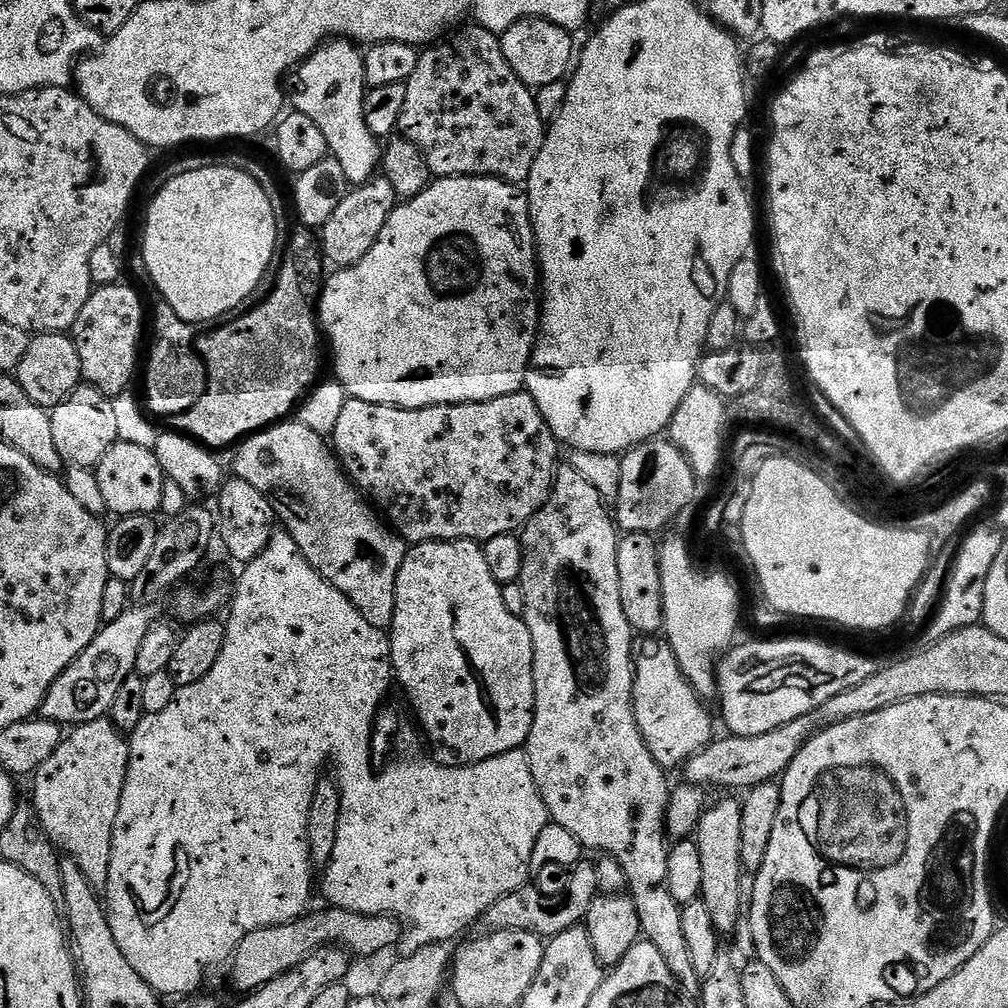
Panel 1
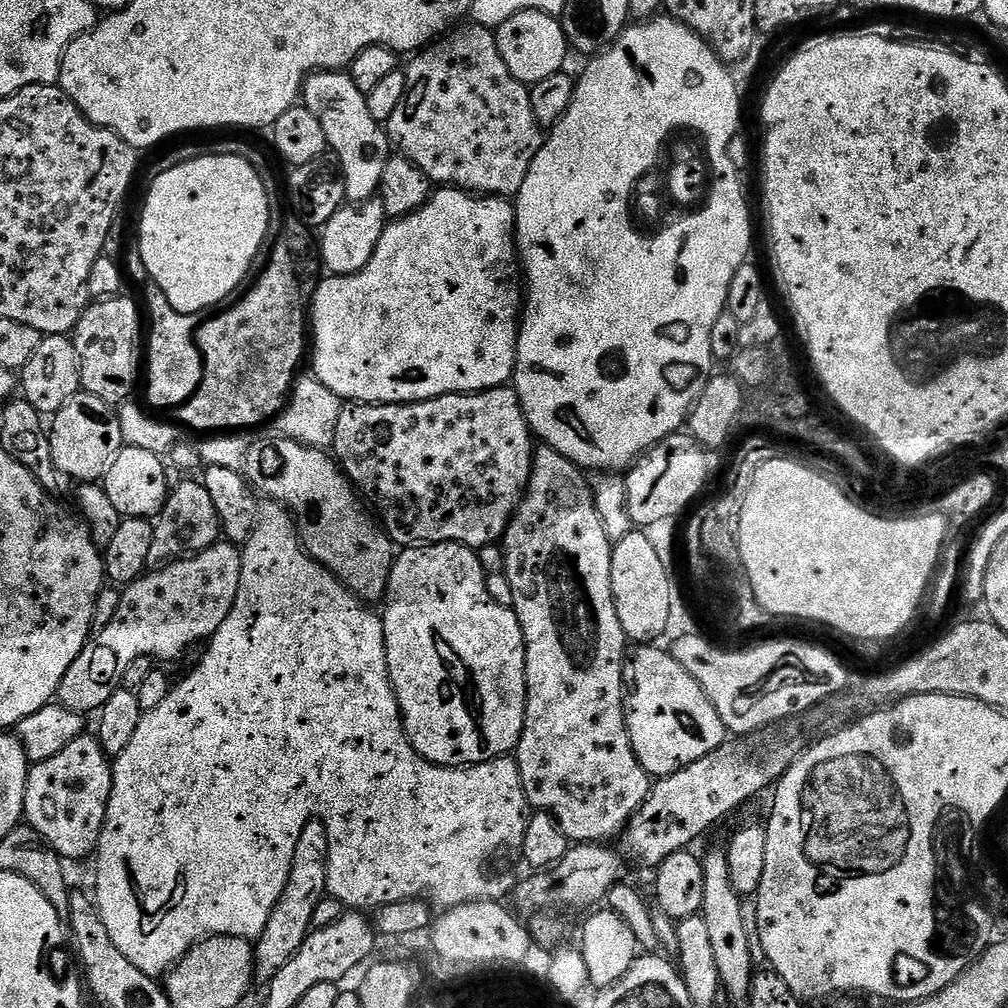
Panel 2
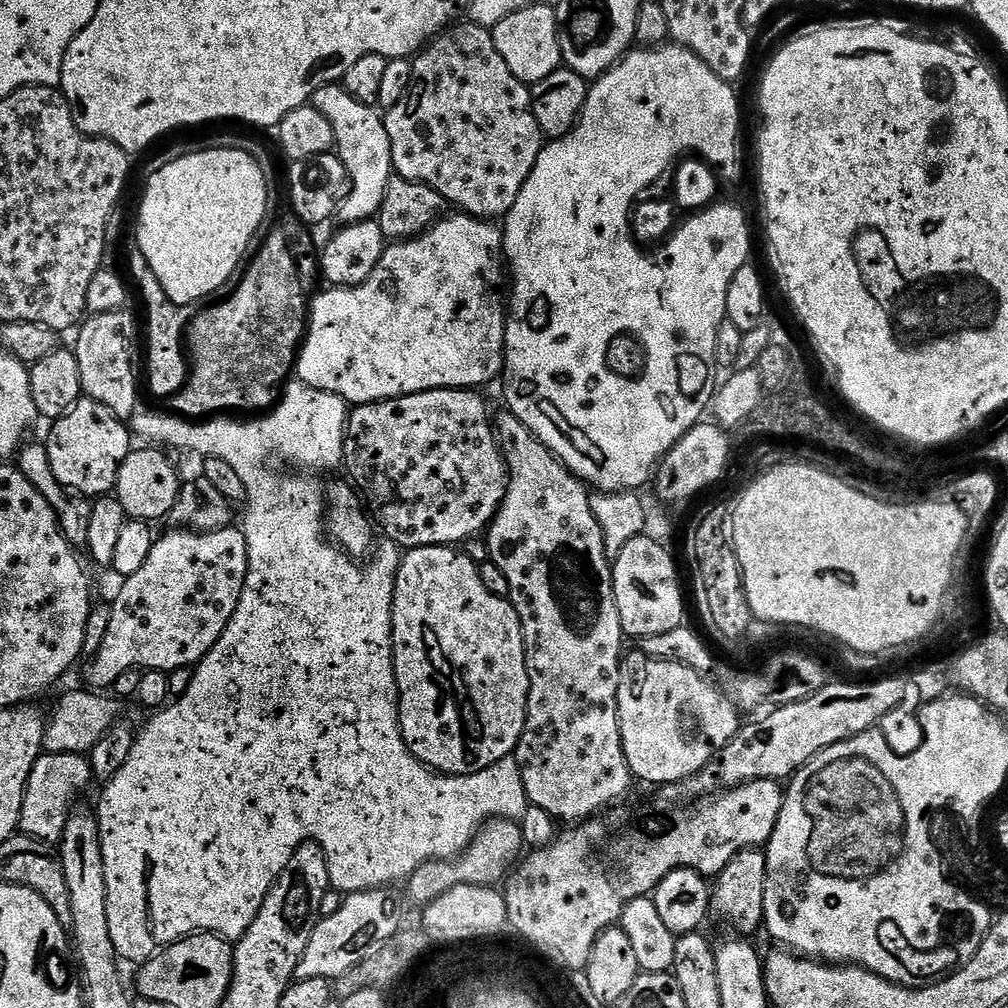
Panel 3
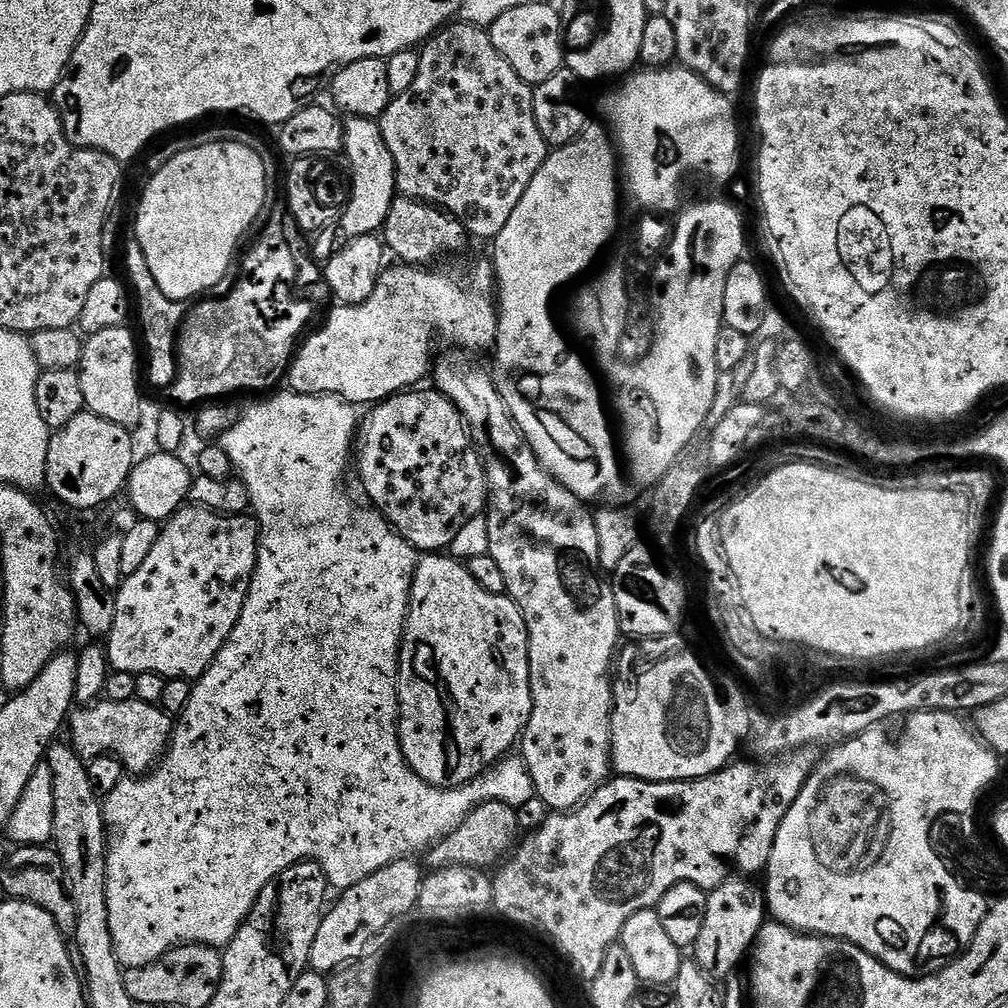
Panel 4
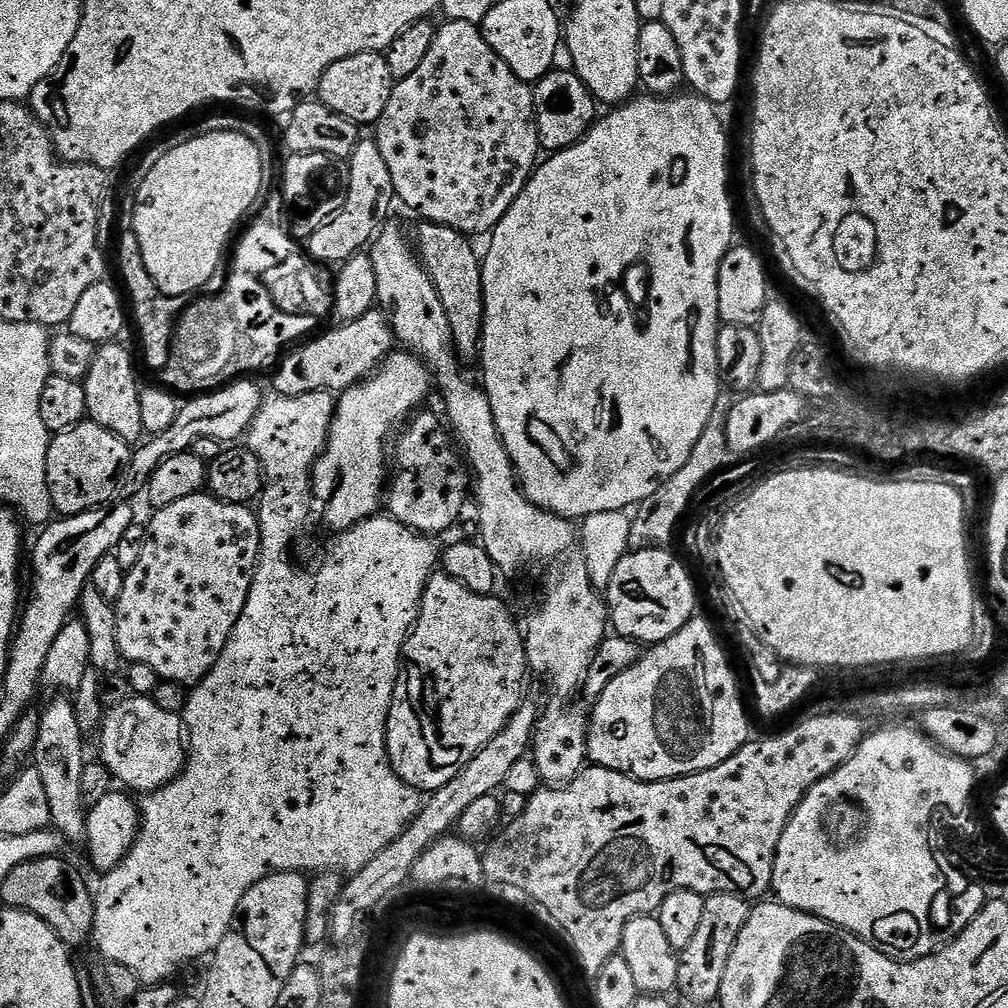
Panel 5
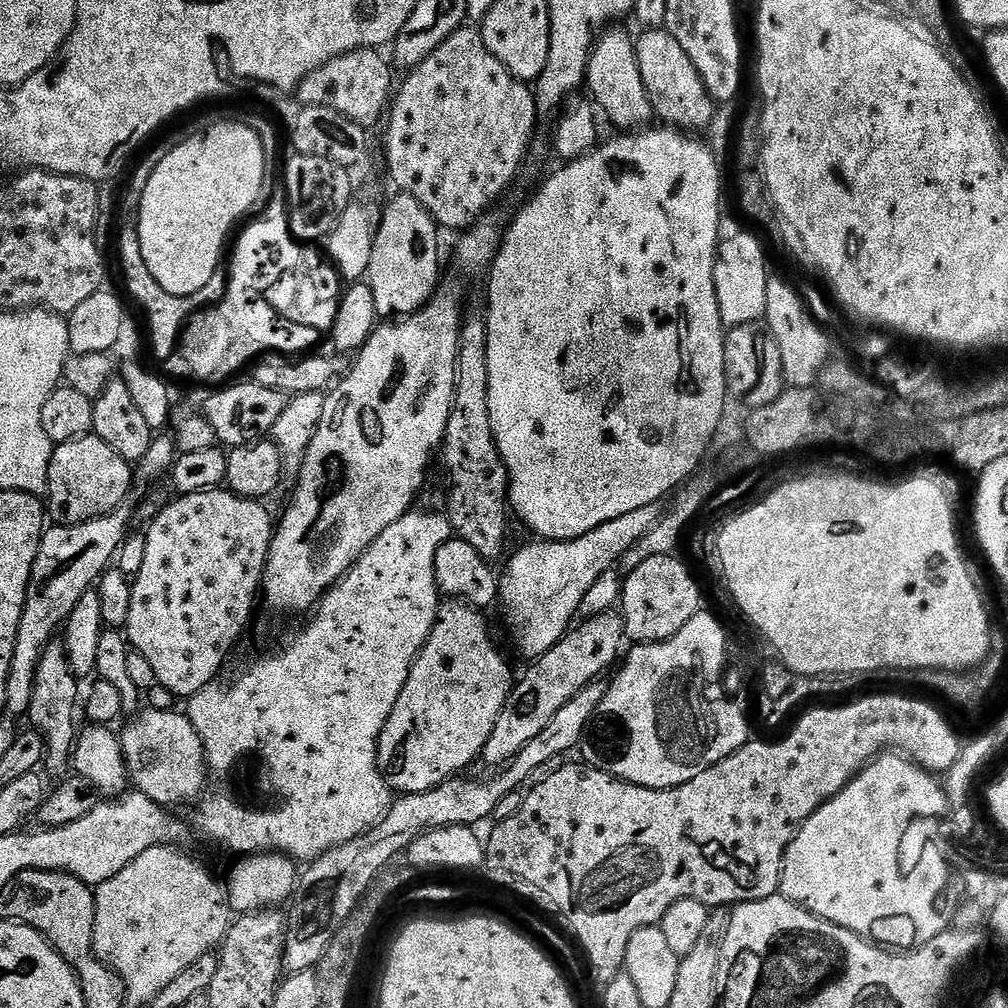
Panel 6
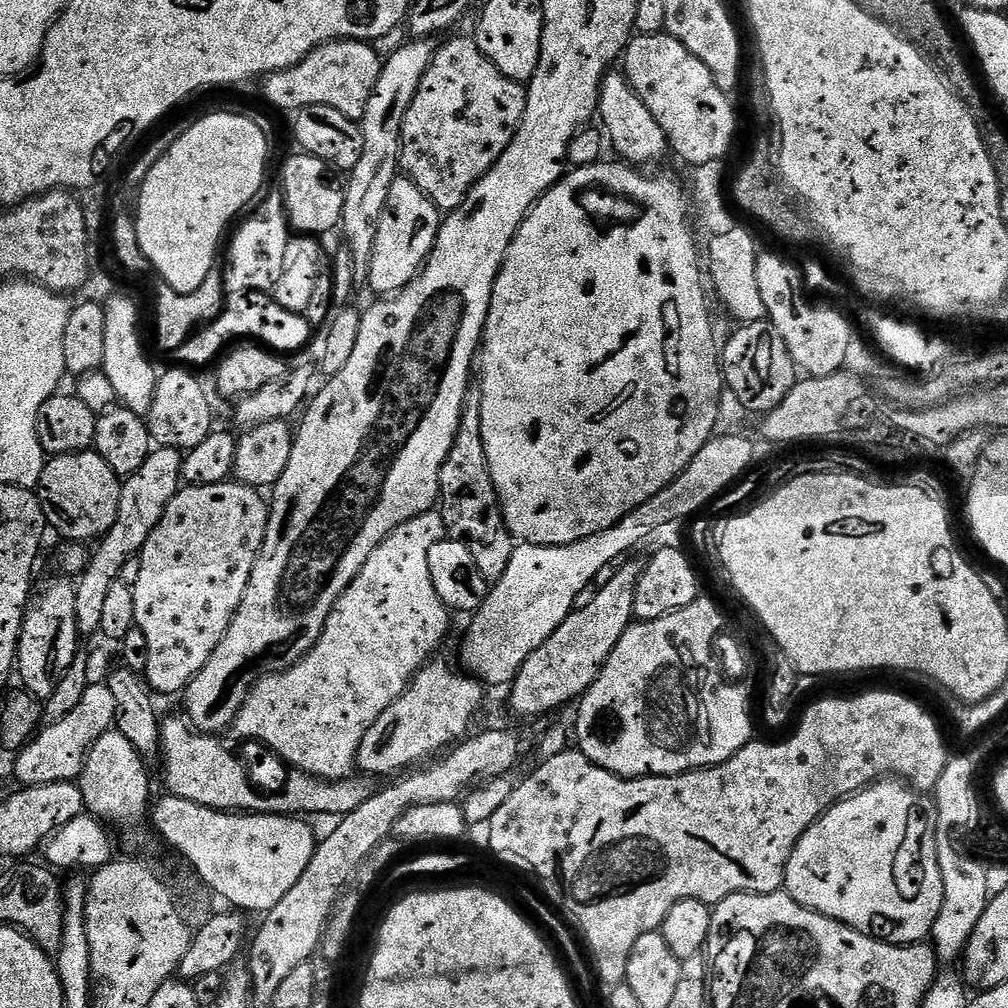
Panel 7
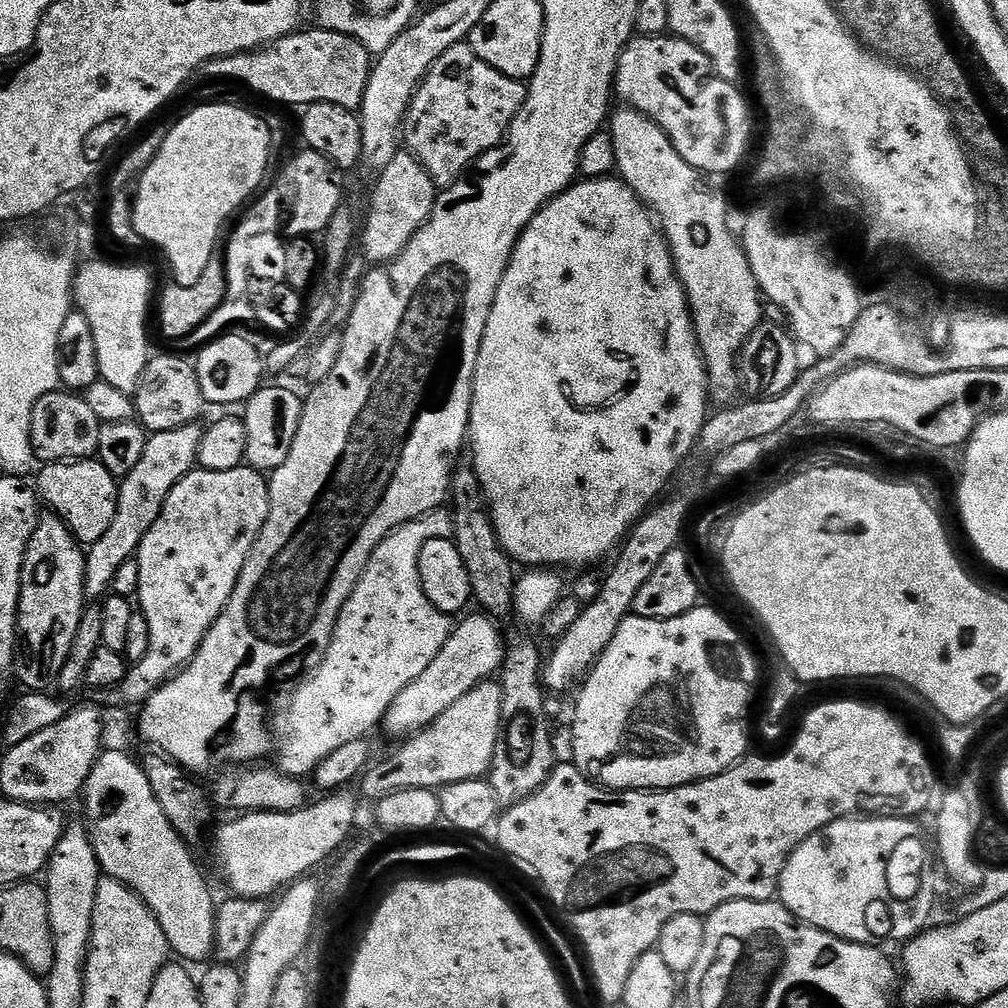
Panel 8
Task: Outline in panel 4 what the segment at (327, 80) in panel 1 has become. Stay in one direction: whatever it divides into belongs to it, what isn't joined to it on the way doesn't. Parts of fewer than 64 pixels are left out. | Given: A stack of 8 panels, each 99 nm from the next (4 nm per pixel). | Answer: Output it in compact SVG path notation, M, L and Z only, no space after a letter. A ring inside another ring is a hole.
M361 116L345 119L342 152L348 155L346 164L350 169L348 203L344 205L344 211L334 226L323 229L315 237L316 245L313 248L311 245L311 255L320 262L327 262L336 249L349 240L379 233L386 222L386 214L390 212L390 202L394 202L398 195L394 158L390 158L390 146L386 146L386 138L382 138L382 130L376 120L367 120Z

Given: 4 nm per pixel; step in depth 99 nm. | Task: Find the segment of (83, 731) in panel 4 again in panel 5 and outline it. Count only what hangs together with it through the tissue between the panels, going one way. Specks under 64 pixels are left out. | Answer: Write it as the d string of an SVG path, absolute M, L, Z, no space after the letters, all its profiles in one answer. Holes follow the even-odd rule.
M129 695L121 704L111 705L100 722L99 763L108 767L117 785L133 793L156 792L174 782L174 778L178 778L180 771L184 769L186 759L186 740L182 735L184 731L184 721L179 711L171 712L170 709L163 708L152 696Z

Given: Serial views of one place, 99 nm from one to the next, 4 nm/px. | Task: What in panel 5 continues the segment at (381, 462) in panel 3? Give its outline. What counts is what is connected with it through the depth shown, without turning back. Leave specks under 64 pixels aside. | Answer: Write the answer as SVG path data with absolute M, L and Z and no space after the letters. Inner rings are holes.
M417 411L403 425L402 431L399 433L401 436L400 441L396 444L394 475L391 477L390 487L386 492L386 512L392 519L402 522L402 526L415 532L423 532L425 536L436 538L439 537L439 532L448 532L459 522L460 515L464 512L464 503L467 500L469 503L470 469L462 459L449 429L445 427L442 420L442 425L440 425L440 420L434 413L424 411Z

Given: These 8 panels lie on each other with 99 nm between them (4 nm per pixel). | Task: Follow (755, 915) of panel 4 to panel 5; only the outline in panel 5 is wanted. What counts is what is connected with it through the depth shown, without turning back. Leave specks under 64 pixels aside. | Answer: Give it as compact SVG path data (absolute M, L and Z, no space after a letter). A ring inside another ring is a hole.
M715 892L704 897L702 919L690 946L679 949L680 965L676 988L692 1004L715 1005L722 990L722 977L726 974L726 965L730 963L730 954L734 954L734 942L746 926L750 904L736 892Z

